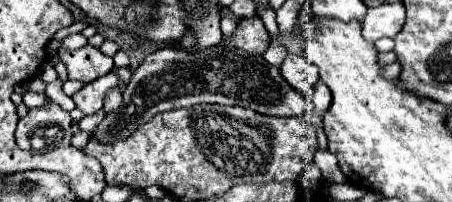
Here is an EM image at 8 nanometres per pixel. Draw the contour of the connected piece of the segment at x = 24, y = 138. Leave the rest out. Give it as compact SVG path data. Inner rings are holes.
M56 102L32 108L20 118L16 128L16 144L22 150L42 154L60 146L70 146L72 118Z

